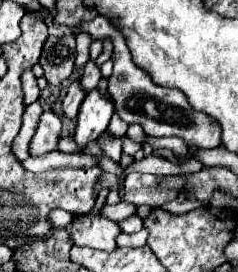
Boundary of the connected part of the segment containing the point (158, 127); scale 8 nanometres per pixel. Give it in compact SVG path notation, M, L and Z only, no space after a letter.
M96 17L90 23L82 23L82 27L72 29L74 33L86 31L92 35L92 39L106 39L110 37L113 41L113 72L108 79L108 91L116 101L116 111L118 115L128 123L138 123L142 125L146 135L154 135L154 137L182 137L186 143L192 143L200 149L212 149L220 145L220 135L222 131L218 129L218 121L214 121L212 117L206 117L202 111L196 111L186 95L180 89L170 89L170 87L160 87L152 81L152 77L142 71L140 67L134 65L126 39L122 37L122 33L106 19L106 17Z

